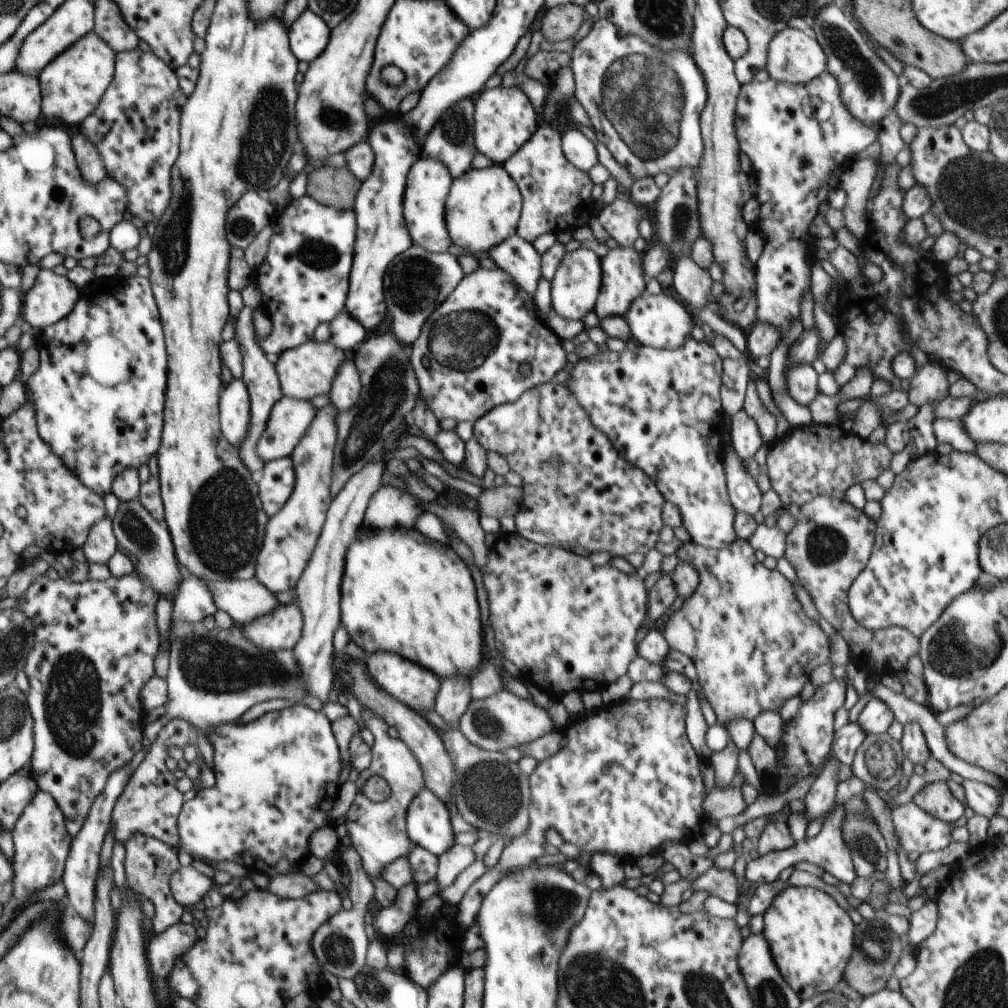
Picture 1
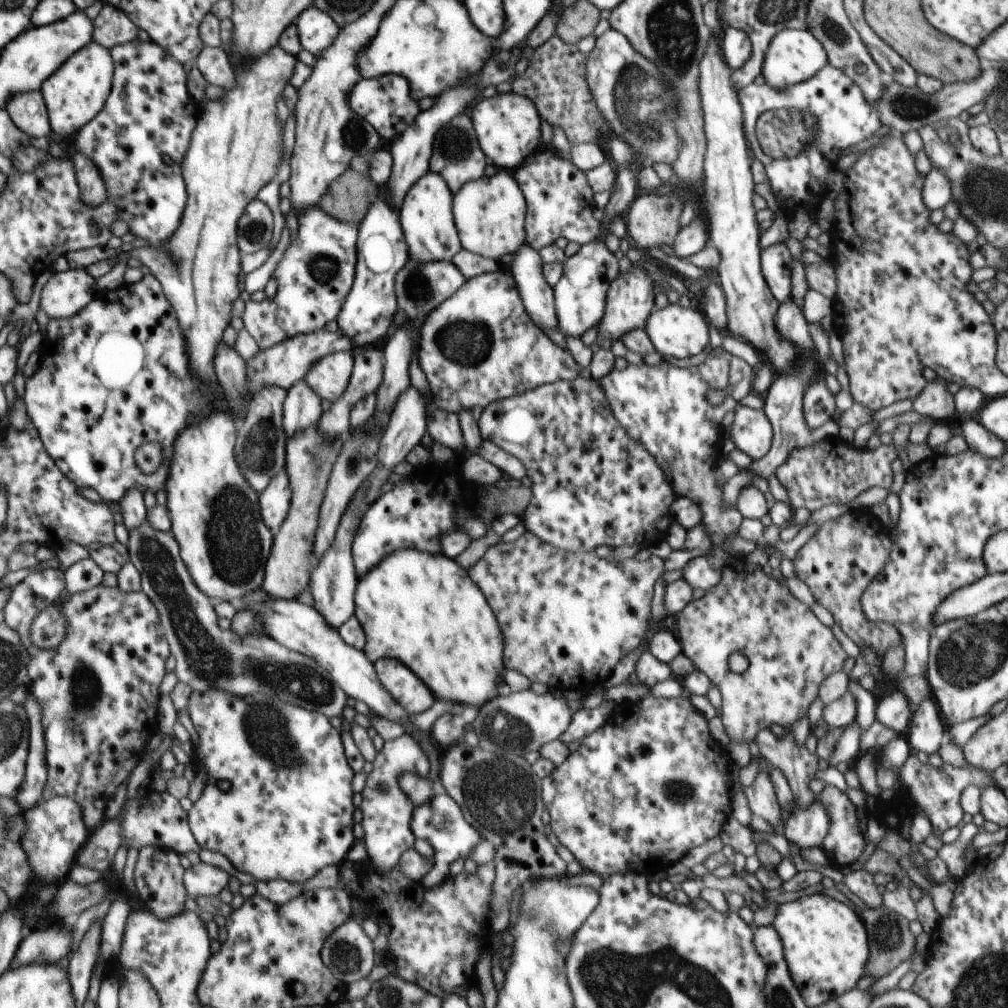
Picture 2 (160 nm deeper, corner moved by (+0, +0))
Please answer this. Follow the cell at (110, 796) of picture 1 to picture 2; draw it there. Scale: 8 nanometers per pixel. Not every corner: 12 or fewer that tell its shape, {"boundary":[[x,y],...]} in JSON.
{"boundary":[[92,924],[70,959],[70,978],[78,1006],[88,997],[98,962],[100,924]]}

